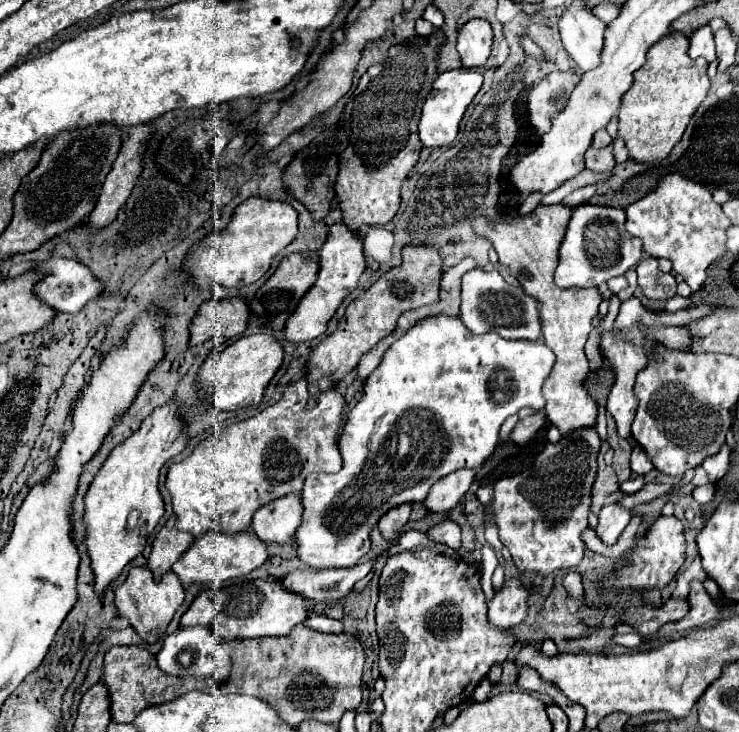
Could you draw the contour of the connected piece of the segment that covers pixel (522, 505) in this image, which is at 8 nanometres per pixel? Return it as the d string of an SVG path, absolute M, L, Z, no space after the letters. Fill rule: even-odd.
M594 426L564 434L560 442L546 444L526 472L498 480L494 484L490 504L472 500L466 502L466 512L482 510L484 524L494 522L498 526L500 542L510 550L514 564L522 574L546 578L558 570L574 570L580 564L586 548L582 532L588 528L592 484L598 474L598 452L600 436Z

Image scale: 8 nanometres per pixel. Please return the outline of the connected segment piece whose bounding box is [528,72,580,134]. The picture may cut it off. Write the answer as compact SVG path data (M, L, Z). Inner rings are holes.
M552 72L530 90L528 114L538 134L544 134L552 128L554 114L566 106L568 94L574 90L576 82L580 82L576 72Z

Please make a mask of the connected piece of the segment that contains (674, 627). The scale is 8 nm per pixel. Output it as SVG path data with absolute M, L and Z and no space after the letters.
M692 582L688 604L690 604L688 614L680 620L672 620L672 622L662 624L656 630L654 638L668 638L668 636L674 636L674 634L686 634L686 632L710 622L718 614L716 602L710 598L710 594L704 590L704 586L700 582Z

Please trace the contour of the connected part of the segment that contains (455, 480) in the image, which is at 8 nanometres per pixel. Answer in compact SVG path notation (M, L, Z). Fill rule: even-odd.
M456 470L444 478L440 478L440 482L436 482L432 486L432 492L428 494L426 498L426 508L436 512L436 514L442 514L442 512L448 512L452 508L456 508L464 494L468 492L472 480L476 476L476 470Z

